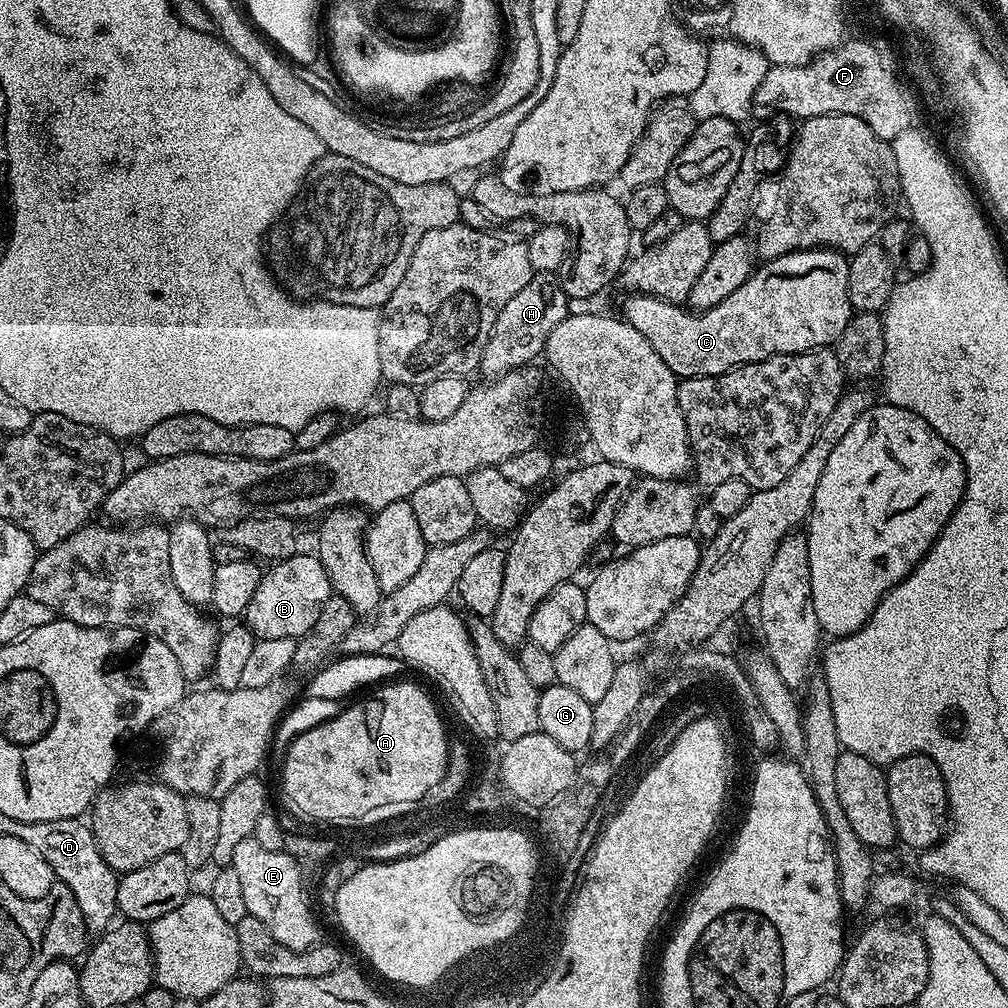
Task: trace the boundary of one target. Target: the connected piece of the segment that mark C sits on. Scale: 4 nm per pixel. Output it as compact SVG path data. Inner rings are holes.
M811 248L809 252L791 252L785 256L779 256L773 260L763 261L753 271L752 277L746 282L742 282L742 286L738 286L738 290L734 290L734 294L730 294L730 298L726 298L722 302L718 302L718 306L708 308L704 312L695 312L687 307L681 306L679 303L671 300L660 300L656 296L641 296L639 294L628 294L623 298L624 312L623 319L628 321L630 326L634 326L634 330L638 330L638 334L642 334L642 338L646 338L646 342L650 342L650 346L654 346L654 350L658 350L658 354L662 358L662 362L666 362L666 366L670 366L670 370L677 378L687 378L689 376L717 376L728 371L729 368L738 368L742 364L757 364L760 360L765 360L771 356L791 356L793 354L812 354L817 348L827 349L829 346L835 345L840 339L842 330L846 330L846 326L852 320L854 309L850 298L848 297L848 261L849 257L842 252L835 252L832 248Z

